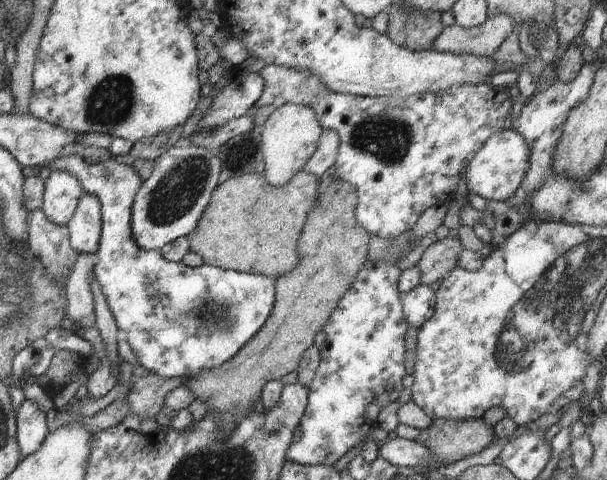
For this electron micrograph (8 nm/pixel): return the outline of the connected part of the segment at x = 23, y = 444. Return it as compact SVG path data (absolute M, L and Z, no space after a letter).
M25 399L16 410L17 442L22 457L32 455L47 436L46 413L36 402Z

